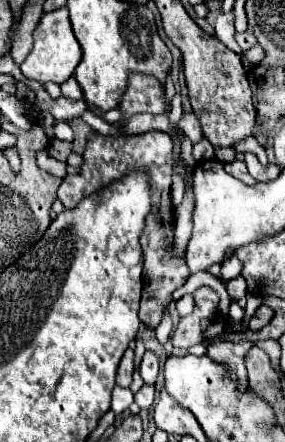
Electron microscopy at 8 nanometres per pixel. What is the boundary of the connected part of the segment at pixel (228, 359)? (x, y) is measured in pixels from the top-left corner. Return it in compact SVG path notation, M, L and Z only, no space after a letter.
M243 341L243 343L217 343L217 345L209 345L209 349L207 349L209 359L213 359L221 365L227 365L237 375L239 393L243 393L245 387L247 387L247 371L245 371L245 365L243 365L243 357L249 349L251 349L249 341Z

